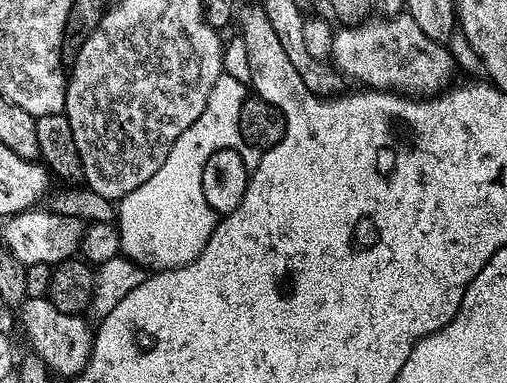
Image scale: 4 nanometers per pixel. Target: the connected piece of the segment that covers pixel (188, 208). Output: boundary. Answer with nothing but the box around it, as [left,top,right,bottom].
[116,73,248,272]

